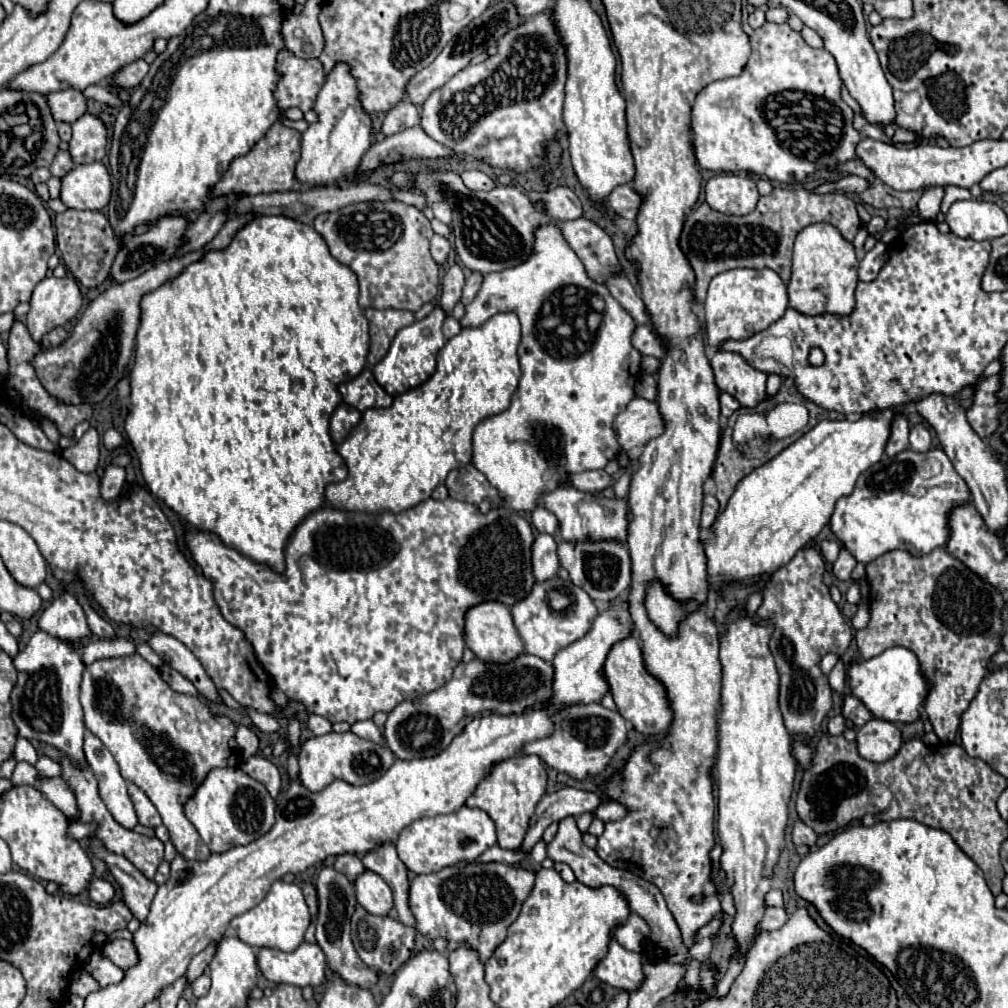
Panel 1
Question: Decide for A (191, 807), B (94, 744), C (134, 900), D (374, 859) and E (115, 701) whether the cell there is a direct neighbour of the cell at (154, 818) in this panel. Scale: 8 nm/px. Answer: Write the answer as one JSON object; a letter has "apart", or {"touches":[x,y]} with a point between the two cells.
{"A":"apart","B":{"touches":[132,802]},"C":"apart","D":"apart","E":{"touches":[149,799]}}

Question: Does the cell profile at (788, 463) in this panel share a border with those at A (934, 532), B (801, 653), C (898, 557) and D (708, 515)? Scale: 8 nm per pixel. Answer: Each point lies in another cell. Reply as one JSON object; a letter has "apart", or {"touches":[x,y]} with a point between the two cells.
{"A":{"touches":[854,487]},"B":{"touches":[790,558]},"C":"apart","D":{"touches":[714,520]}}

